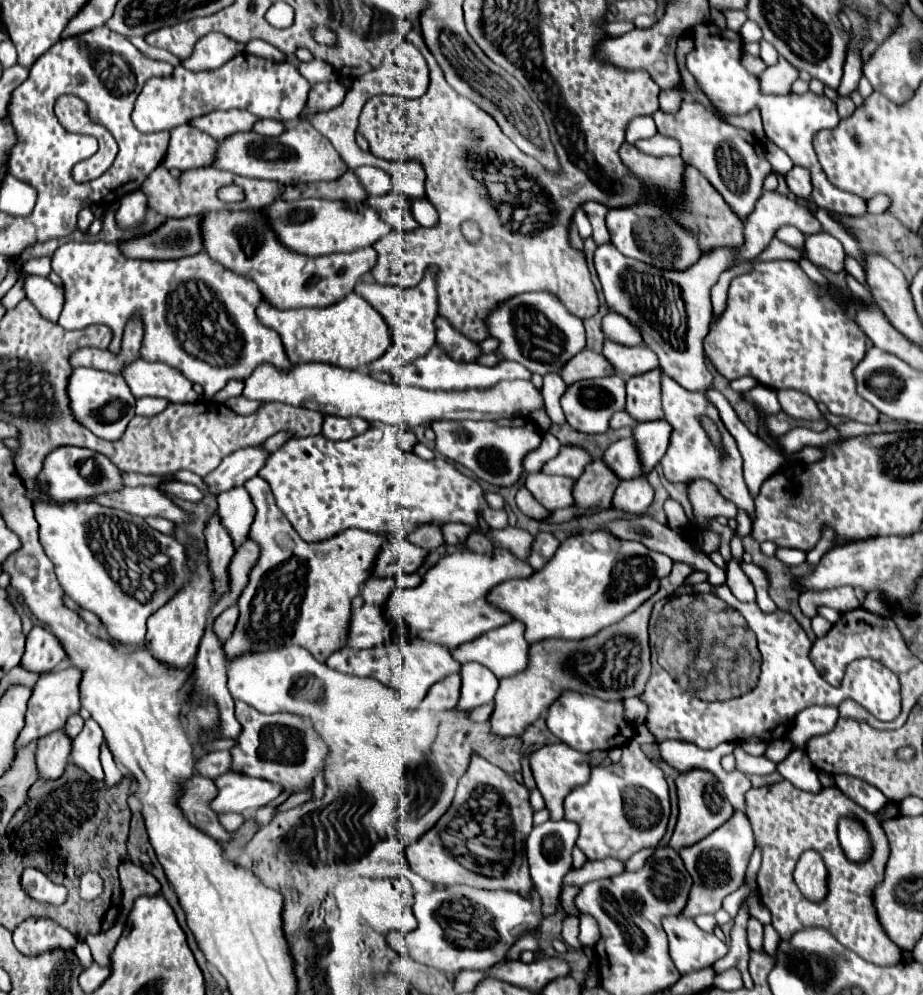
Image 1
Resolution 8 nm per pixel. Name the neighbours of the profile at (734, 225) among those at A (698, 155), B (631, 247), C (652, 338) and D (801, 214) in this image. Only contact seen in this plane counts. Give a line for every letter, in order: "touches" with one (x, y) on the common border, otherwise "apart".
A: touches (716, 190)
B: touches (678, 210)
C: touches (721, 246)
D: touches (743, 233)

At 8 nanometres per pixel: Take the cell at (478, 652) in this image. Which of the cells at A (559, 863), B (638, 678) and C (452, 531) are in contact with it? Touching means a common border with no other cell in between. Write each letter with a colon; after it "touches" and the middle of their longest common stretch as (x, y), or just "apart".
A: apart
B: touches (520, 671)
C: apart

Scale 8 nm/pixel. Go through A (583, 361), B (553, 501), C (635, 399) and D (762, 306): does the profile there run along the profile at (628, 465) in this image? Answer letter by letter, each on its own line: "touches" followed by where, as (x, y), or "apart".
A: apart
B: apart
C: apart
D: apart

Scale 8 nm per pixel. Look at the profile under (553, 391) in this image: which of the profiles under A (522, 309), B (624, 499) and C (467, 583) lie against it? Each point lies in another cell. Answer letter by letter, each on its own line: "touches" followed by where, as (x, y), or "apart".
A: touches (550, 372)
B: apart
C: apart

